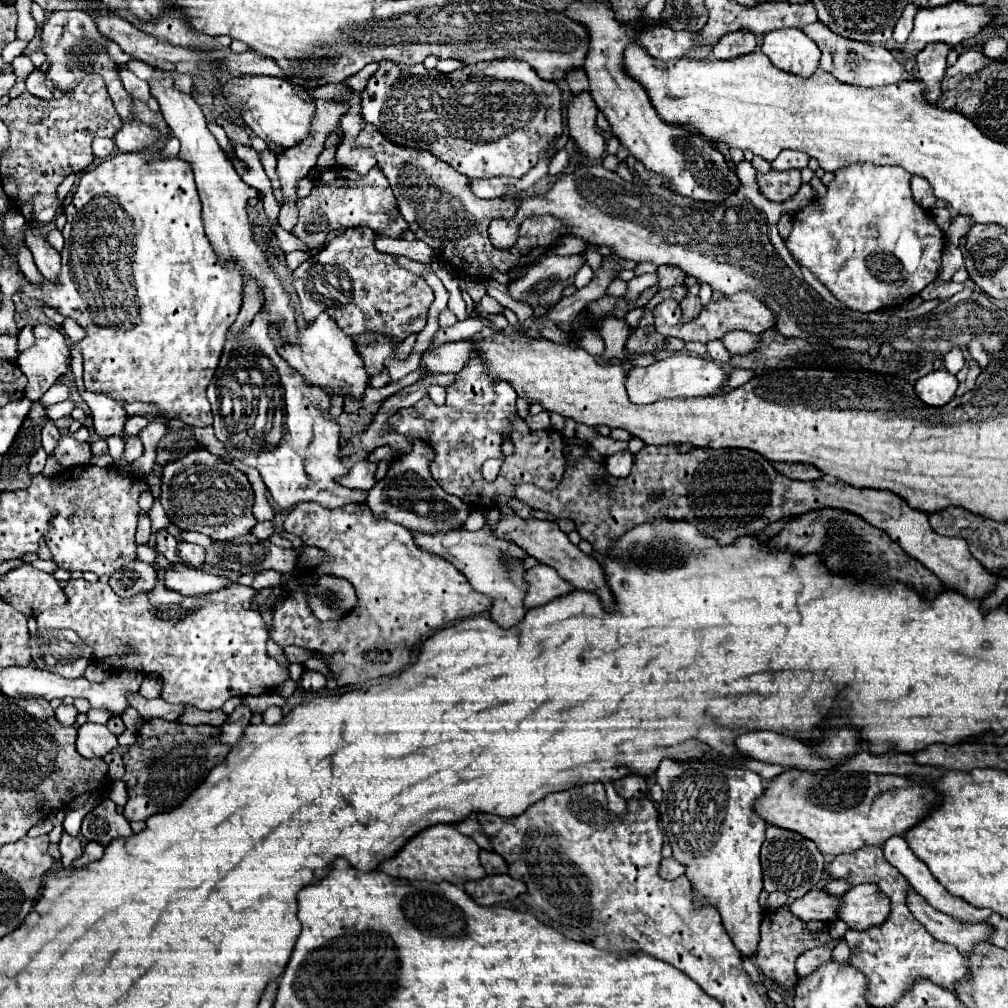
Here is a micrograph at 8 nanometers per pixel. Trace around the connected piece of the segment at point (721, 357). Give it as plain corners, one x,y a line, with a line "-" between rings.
713,339
707,343
707,353
715,359
715,361
721,361
721,363
727,363
729,361
729,351
725,349
723,341
721,339

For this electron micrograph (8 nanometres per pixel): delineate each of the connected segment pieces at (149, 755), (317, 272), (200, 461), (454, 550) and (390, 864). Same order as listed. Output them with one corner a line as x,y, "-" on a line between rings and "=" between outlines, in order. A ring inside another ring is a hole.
151,719
145,721
137,733
137,743
123,755
125,777
129,791
129,801
123,809
127,821
147,821
151,815
165,813
181,805
209,775
209,771
223,763
229,753
227,747
219,745
215,737
219,735
217,727
211,725
185,725
179,721
-
145,739
157,739
157,745
145,749
141,743
=
367,227
347,229
343,237
337,237
337,241
327,243
327,247
323,247
321,253
307,259
303,265
299,265
293,271
293,285
301,299
301,311
305,319
315,319
319,311
327,311
331,319
335,319
347,335
357,335
359,331
383,331
393,339
403,341
407,335
419,333
425,327
427,311
429,311
429,305
433,303
433,291
423,277
409,273
407,269
399,267
391,255
377,251
373,245
373,239
375,239
375,233
-
329,249
355,249
355,251
351,251
351,257
347,259
345,255
339,255
339,251
337,253
331,251
329,255
=
207,449
191,451
163,467
161,505
173,525
183,531
205,533
215,541
231,541
239,535
247,535
257,523
251,513
253,489
247,477
=
483,527
479,531
451,531
451,535
419,535
413,533
415,541
419,541
419,547
425,547
425,551
435,551
437,555
443,555
443,559
447,559
449,563
453,563
471,583
471,587
483,595
489,595
493,599
493,621
503,627
509,629
511,621
523,621
525,617
525,593
529,589
527,581
523,579
527,569
523,567
523,559
527,557
527,553
511,543
505,541
501,537
497,537
489,527
=
445,823
431,825
419,831
417,835
413,835
393,857
379,863
379,871
399,879
419,879
419,881
431,881
431,883
449,881
455,885
459,883
463,885
473,879
483,879
485,875
479,863
477,843
471,837
455,831
453,825
445,825
-
459,875
461,875
461,881
459,881

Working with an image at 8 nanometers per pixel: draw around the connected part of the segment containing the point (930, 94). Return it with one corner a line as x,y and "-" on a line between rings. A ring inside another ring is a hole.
929,43
923,51
919,51
919,55
915,57
917,63
917,79
923,83
923,101
935,105
941,95
941,83
945,79
945,69
947,69
947,51
951,49
951,45
945,43

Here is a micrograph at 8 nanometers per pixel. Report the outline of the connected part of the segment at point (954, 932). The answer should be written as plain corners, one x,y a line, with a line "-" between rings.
915,891
907,895
907,905
911,907
911,911
915,911
915,917
927,927
927,931
935,935
935,939
955,945
961,953
971,953
977,943
989,943
991,935
995,933
995,929
987,923
969,925
969,923
959,923
957,919
951,919
949,915
931,907

